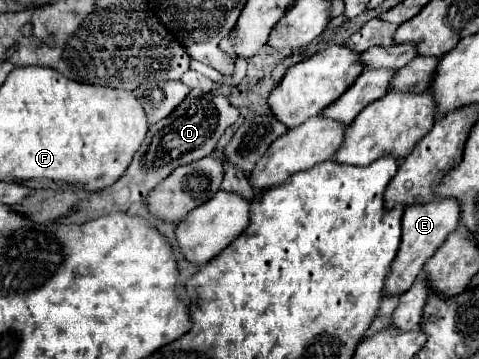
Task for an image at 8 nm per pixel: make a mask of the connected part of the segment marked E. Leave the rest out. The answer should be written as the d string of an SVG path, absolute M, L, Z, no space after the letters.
M435 199L431 203L417 203L417 205L409 205L405 207L403 213L403 237L401 237L401 245L399 251L393 259L393 267L385 279L385 287L383 287L383 295L403 295L413 281L419 277L419 273L423 271L427 259L437 251L437 247L445 241L445 237L449 233L453 233L457 229L459 223L459 203L455 199Z

